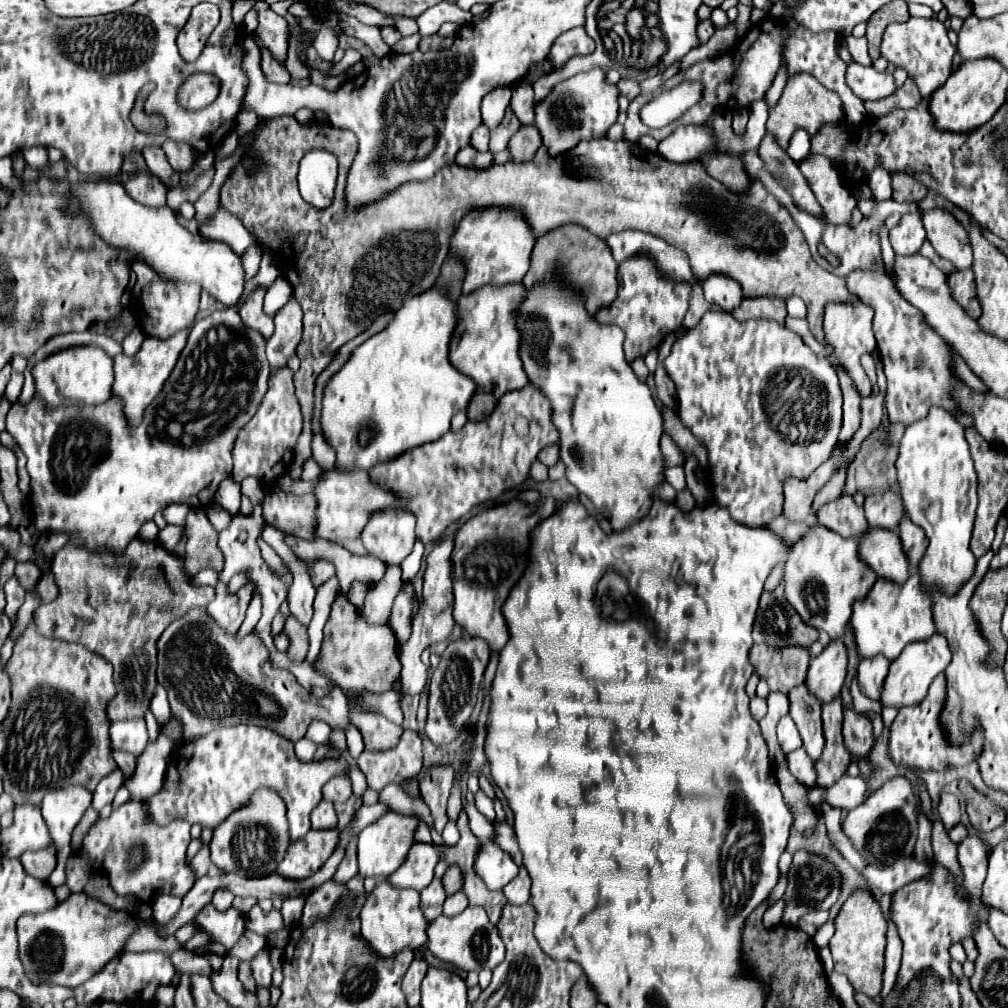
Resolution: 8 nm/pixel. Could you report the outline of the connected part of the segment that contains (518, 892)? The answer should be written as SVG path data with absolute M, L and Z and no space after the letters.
M522 866L518 876L512 882L508 882L502 888L502 892L504 892L504 896L506 896L506 900L510 904L520 906L520 904L528 904L530 902L530 886L532 886L532 880L528 876L528 870Z

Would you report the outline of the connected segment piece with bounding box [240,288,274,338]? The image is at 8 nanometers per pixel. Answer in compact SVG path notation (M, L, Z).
M256 288L244 302L242 310L240 310L240 318L246 326L258 330L264 338L270 338L270 334L274 332L274 322L270 316L264 314L262 310L262 298L264 298L266 288Z

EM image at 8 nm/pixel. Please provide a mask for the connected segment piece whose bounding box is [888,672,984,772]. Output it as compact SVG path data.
M940 672L932 686L930 686L930 692L928 696L922 700L922 704L914 706L914 708L900 708L892 728L890 728L890 740L888 740L888 752L890 752L890 758L896 766L906 766L910 770L936 770L936 772L946 772L946 768L960 768L960 766L966 766L974 760L978 760L980 752L982 752L982 726L978 724L978 728L974 730L970 742L966 744L954 744L946 738L946 728L942 726L940 722L940 716L942 716L942 710L944 710L944 704L946 704L946 676L944 672Z

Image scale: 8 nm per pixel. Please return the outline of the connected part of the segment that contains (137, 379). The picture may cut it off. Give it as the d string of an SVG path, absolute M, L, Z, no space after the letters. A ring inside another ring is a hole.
M186 330L174 334L172 338L166 338L166 340L148 336L144 340L142 348L138 350L138 354L134 354L134 356L118 354L114 358L114 374L116 374L116 380L114 380L114 386L112 386L112 396L116 396L122 402L122 412L126 416L130 428L136 428L136 424L140 424L146 406L162 390L162 384L170 376L170 372L172 372L172 368L174 368L178 356L180 356L184 344L186 344L186 336L188 336Z

